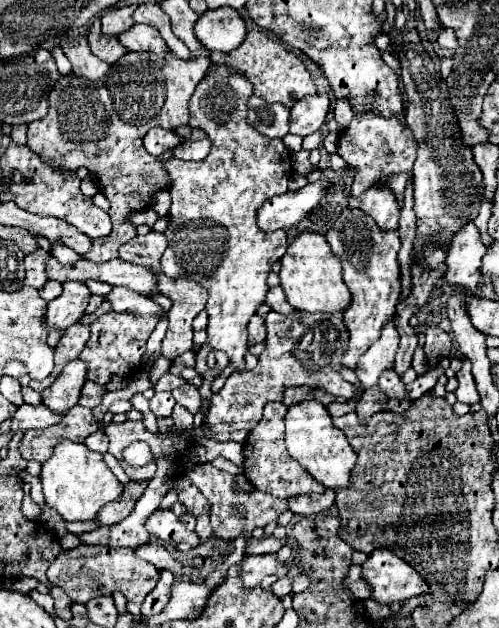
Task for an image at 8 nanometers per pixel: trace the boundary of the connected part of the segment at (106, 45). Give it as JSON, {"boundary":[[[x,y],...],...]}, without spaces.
{"boundary":[[[96,17],[94,21],[92,21],[92,25],[90,25],[90,29],[88,29],[88,43],[90,43],[90,51],[98,57],[98,59],[102,59],[102,61],[106,61],[106,63],[114,63],[114,61],[118,61],[124,53],[128,53],[120,43],[118,43],[118,39],[116,37],[108,37],[108,35],[104,35],[102,31],[100,31],[100,17]]]}

